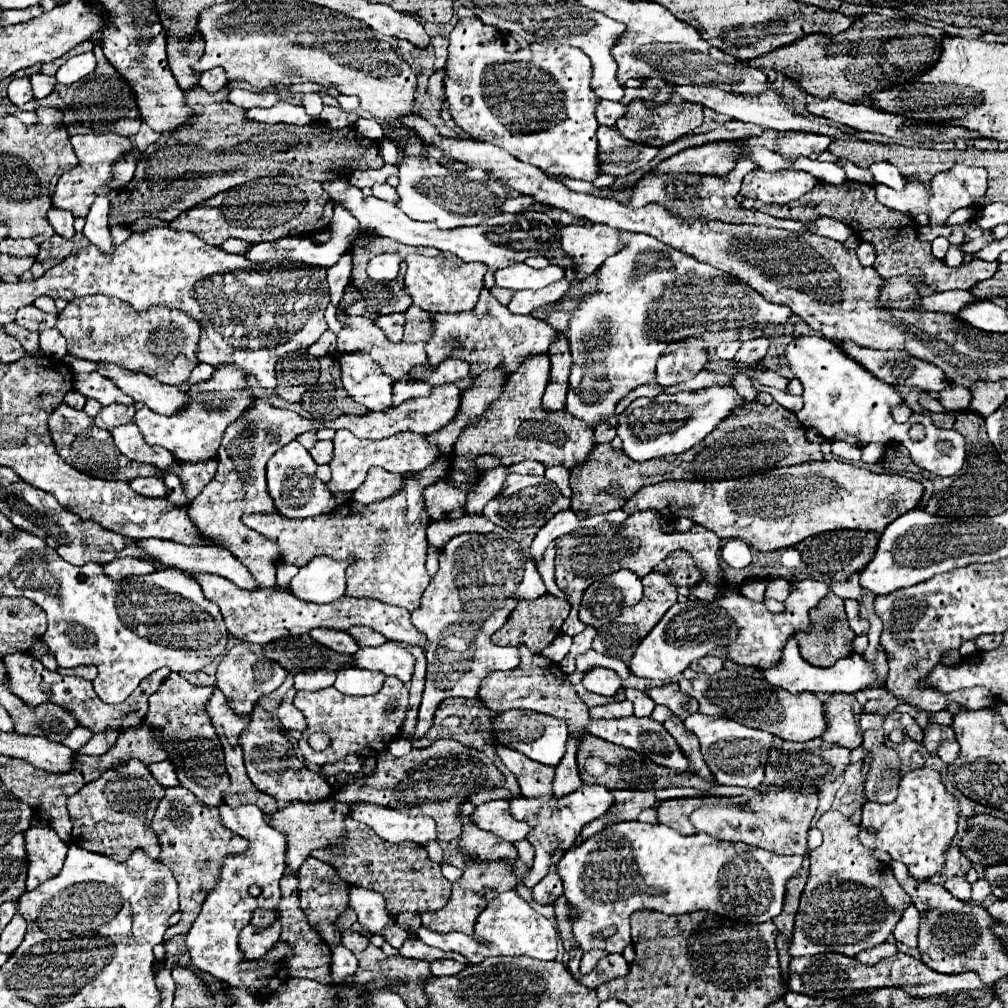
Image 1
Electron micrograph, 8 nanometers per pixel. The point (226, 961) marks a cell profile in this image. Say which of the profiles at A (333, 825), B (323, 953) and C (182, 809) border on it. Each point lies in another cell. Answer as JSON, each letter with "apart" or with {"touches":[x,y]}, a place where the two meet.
{"A":{"touches":[284,835]},"B":{"touches":[280,891]},"C":{"touches":[222,862]}}

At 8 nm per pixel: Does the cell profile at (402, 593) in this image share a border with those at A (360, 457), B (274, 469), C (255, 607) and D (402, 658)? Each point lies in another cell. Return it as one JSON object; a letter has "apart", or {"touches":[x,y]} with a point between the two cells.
{"A":{"touches":[424,469]},"B":{"touches":[304,517]},"C":{"touches":[379,601]},"D":"apart"}

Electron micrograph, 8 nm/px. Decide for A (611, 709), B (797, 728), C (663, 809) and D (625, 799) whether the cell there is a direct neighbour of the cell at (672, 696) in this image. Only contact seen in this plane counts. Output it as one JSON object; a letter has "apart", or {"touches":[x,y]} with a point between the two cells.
{"A":"apart","B":{"touches":[689,695]},"C":"apart","D":"apart"}

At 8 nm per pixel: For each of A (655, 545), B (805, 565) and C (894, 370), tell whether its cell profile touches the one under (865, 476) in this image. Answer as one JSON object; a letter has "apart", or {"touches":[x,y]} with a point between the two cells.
{"A":{"touches":[708,529]},"B":{"touches":[831,531]},"C":"apart"}

